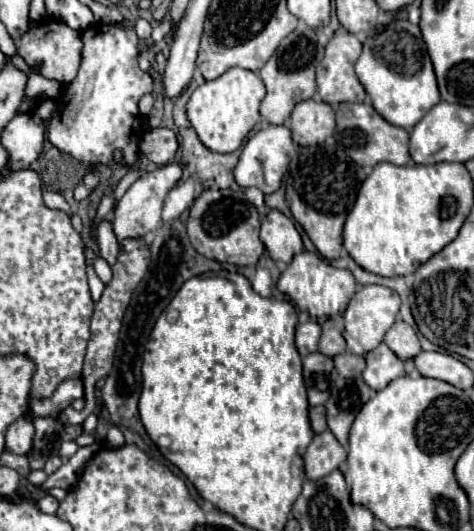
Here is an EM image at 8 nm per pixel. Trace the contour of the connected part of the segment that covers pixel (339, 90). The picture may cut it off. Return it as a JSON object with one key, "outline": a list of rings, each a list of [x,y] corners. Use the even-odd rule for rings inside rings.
{"outline":[[[335,32],[335,36],[325,46],[325,56],[317,66],[317,92],[323,102],[339,104],[339,102],[363,102],[367,98],[365,88],[355,76],[355,62],[361,54],[361,42],[351,32]]]}

